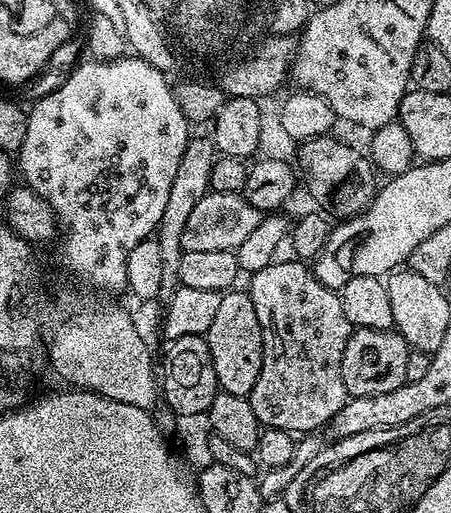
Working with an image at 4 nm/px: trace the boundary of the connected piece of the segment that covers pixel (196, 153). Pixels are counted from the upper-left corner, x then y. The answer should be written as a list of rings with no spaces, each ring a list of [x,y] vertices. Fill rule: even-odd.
[[[194,135],[186,142],[184,155],[180,159],[180,167],[176,167],[176,179],[172,179],[172,191],[168,191],[168,207],[164,207],[162,222],[158,224],[156,230],[160,255],[164,255],[164,269],[158,292],[158,297],[163,302],[170,301],[179,287],[178,272],[180,271],[180,259],[184,252],[182,248],[184,223],[188,223],[188,215],[192,215],[196,203],[200,203],[200,199],[204,199],[204,195],[210,189],[210,172],[215,160],[216,150],[213,140],[209,136]]]

